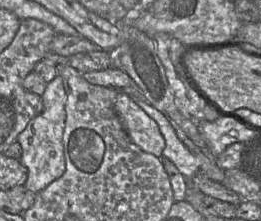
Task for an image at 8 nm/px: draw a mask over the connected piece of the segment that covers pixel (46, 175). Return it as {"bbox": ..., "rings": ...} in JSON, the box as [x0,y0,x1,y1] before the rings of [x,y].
{"bbox":[16,75,66,193],"rings":[[[57,75],[47,84],[41,98],[43,102],[42,112],[29,121],[16,140],[22,147],[22,155],[19,160],[28,170],[28,177],[24,186],[34,193],[38,193],[51,182],[61,177],[66,168],[63,152],[66,92],[60,75]]]}

